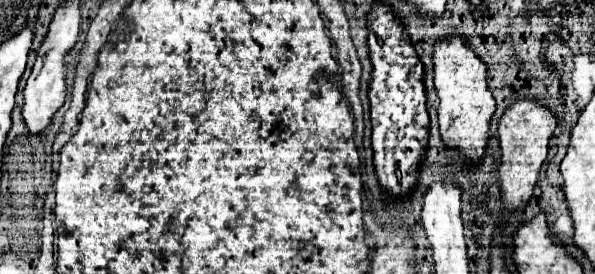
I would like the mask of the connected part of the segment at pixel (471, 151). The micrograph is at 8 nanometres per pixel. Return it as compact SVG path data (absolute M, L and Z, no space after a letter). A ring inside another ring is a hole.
M461 34L439 38L433 44L435 90L439 96L439 128L443 142L461 148L469 162L479 162L489 138L489 120L495 112L495 100L487 84L487 66L475 54L469 40Z

